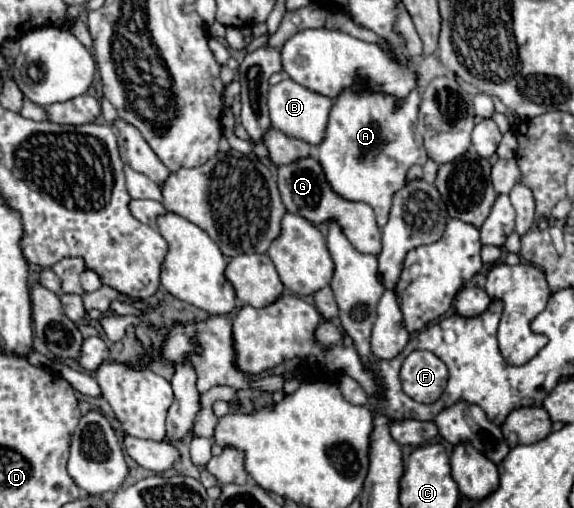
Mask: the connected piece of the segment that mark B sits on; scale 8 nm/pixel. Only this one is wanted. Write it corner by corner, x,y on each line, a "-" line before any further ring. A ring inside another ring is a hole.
282,79
278,85
270,87
268,91
268,109
270,109
270,121
276,131
282,131
284,135
290,135
294,139
302,139
310,145
318,145
324,139
326,123
328,123
328,113
332,107
332,99
314,93
292,79

